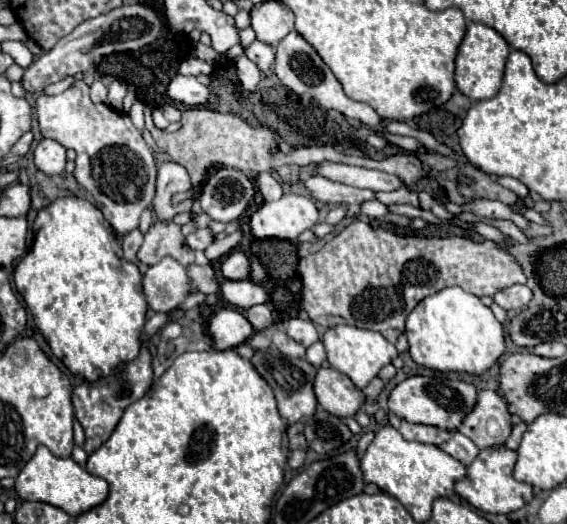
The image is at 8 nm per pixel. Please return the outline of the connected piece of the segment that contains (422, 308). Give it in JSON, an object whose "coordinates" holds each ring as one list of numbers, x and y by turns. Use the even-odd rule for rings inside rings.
{"coordinates":[[445,287,419,301,405,321,405,335,411,359,417,365,437,371,465,371,481,375,505,351,501,323,495,319,491,309,479,301,479,297,461,287]]}

